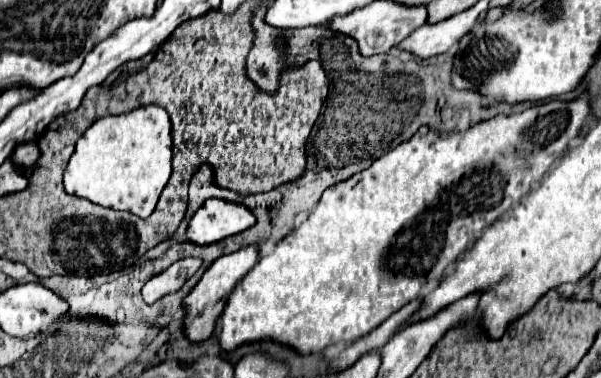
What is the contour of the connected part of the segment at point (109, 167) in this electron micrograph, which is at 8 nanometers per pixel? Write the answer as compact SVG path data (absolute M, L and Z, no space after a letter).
M157 105L139 107L137 111L111 117L111 123L93 123L89 133L77 141L75 153L65 169L65 191L77 197L85 197L101 207L129 211L137 217L149 217L159 201L163 187L171 175L171 121L165 109Z

